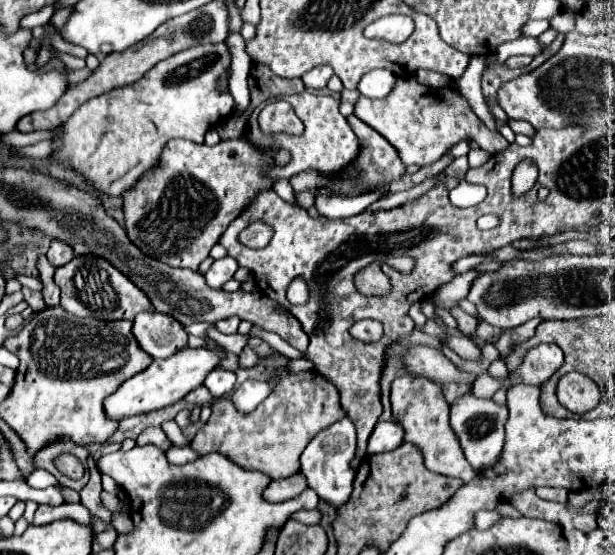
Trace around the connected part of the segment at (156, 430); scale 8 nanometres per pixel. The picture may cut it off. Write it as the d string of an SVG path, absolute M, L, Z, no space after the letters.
M148 427L138 435L136 445L146 445L146 443L152 443L152 445L160 447L162 451L166 451L170 447L170 439L164 435L164 431L160 427Z

